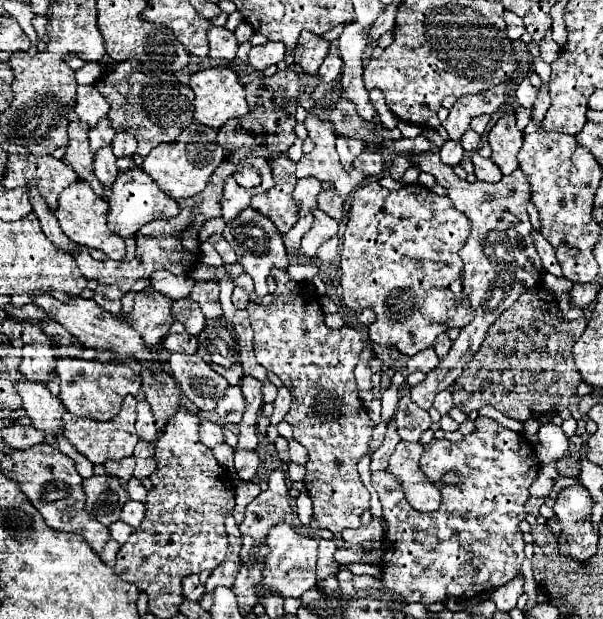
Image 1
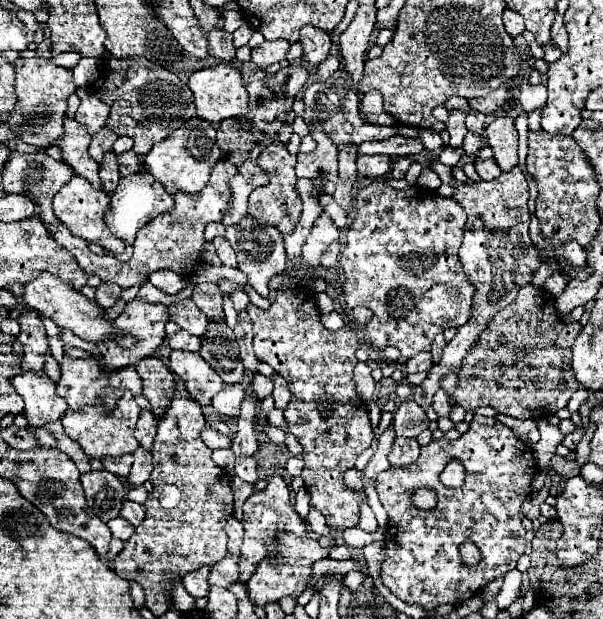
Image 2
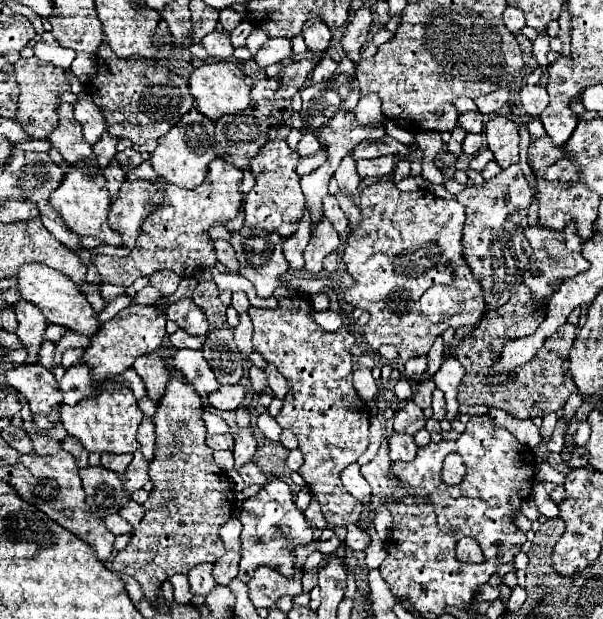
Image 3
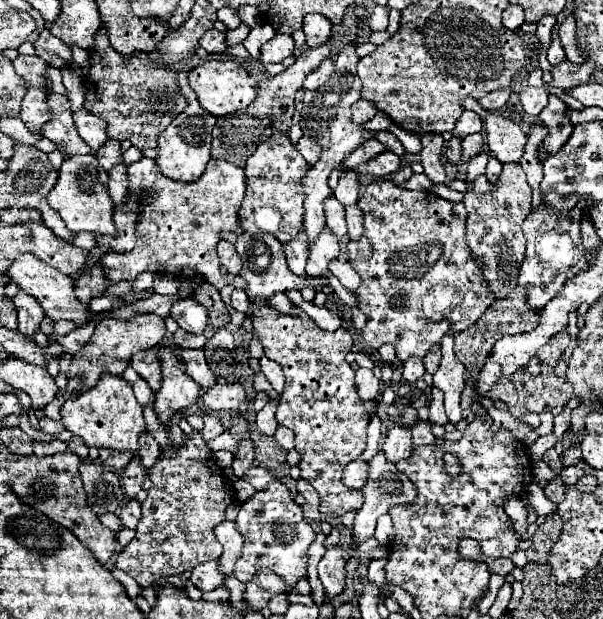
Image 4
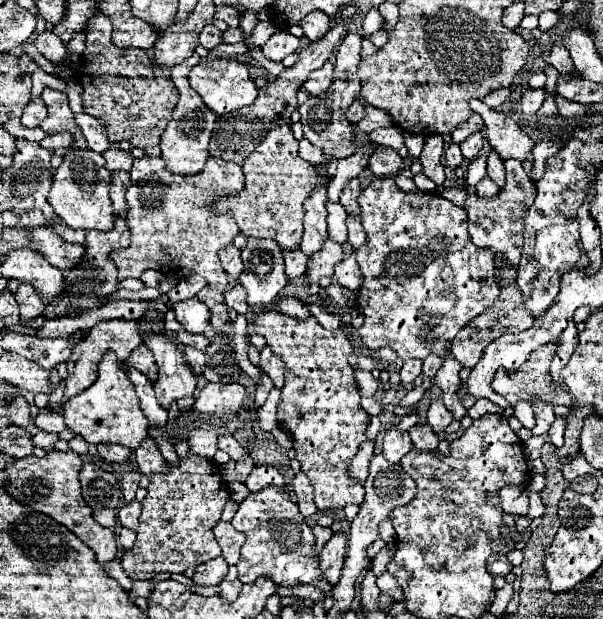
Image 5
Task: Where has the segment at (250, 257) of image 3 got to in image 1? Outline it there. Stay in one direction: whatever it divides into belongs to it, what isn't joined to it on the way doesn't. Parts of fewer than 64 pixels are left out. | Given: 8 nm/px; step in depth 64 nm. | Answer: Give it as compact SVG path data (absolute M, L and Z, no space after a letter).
M246 208L238 214L238 218L226 222L226 228L222 232L222 236L228 240L228 244L234 248L238 262L244 266L244 270L254 278L254 286L256 286L256 294L258 296L266 296L268 288L266 288L266 278L272 270L272 266L276 268L288 268L288 254L286 248L282 244L282 234L278 232L278 228L258 210L254 208Z

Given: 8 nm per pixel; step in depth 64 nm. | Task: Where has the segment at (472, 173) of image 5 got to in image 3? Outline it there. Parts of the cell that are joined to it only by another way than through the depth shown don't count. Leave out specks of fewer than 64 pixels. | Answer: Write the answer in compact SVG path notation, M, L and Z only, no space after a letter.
M484 148L482 152L478 152L478 154L474 156L474 160L470 162L470 168L480 172L480 170L482 170L482 168L484 168L484 166L490 162L490 160L494 160L494 154L492 154L488 148Z

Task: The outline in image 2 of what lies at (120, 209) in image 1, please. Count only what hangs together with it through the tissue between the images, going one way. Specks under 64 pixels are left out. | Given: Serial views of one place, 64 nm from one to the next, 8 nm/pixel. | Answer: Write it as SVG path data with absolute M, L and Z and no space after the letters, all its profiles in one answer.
M132 174L132 176L122 176L114 194L110 196L110 206L106 210L105 222L110 231L122 239L126 244L134 244L134 238L138 234L138 230L150 222L152 218L166 214L174 208L174 198L170 194L166 194L164 186L160 182L156 182L150 174L142 176L142 174Z

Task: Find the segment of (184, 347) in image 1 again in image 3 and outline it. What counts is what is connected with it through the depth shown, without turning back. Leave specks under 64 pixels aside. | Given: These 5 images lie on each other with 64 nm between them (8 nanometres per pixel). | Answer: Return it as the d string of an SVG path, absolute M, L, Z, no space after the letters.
M178 330L170 336L170 344L174 348L190 348L190 350L200 350L202 348L202 342L204 338L198 338L198 336L192 336L192 334L186 334L184 330Z

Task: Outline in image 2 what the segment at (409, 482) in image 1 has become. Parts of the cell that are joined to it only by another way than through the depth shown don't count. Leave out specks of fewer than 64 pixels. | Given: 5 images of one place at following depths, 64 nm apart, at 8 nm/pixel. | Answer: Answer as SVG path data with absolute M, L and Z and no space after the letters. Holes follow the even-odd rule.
M396 438L394 448L388 456L390 466L398 466L398 468L406 468L410 464L416 462L420 454L420 444L416 440L408 440L408 438ZM418 488L418 490L412 490L410 494L412 494L412 504L418 506L420 510L432 510L438 502L436 492L428 488Z

